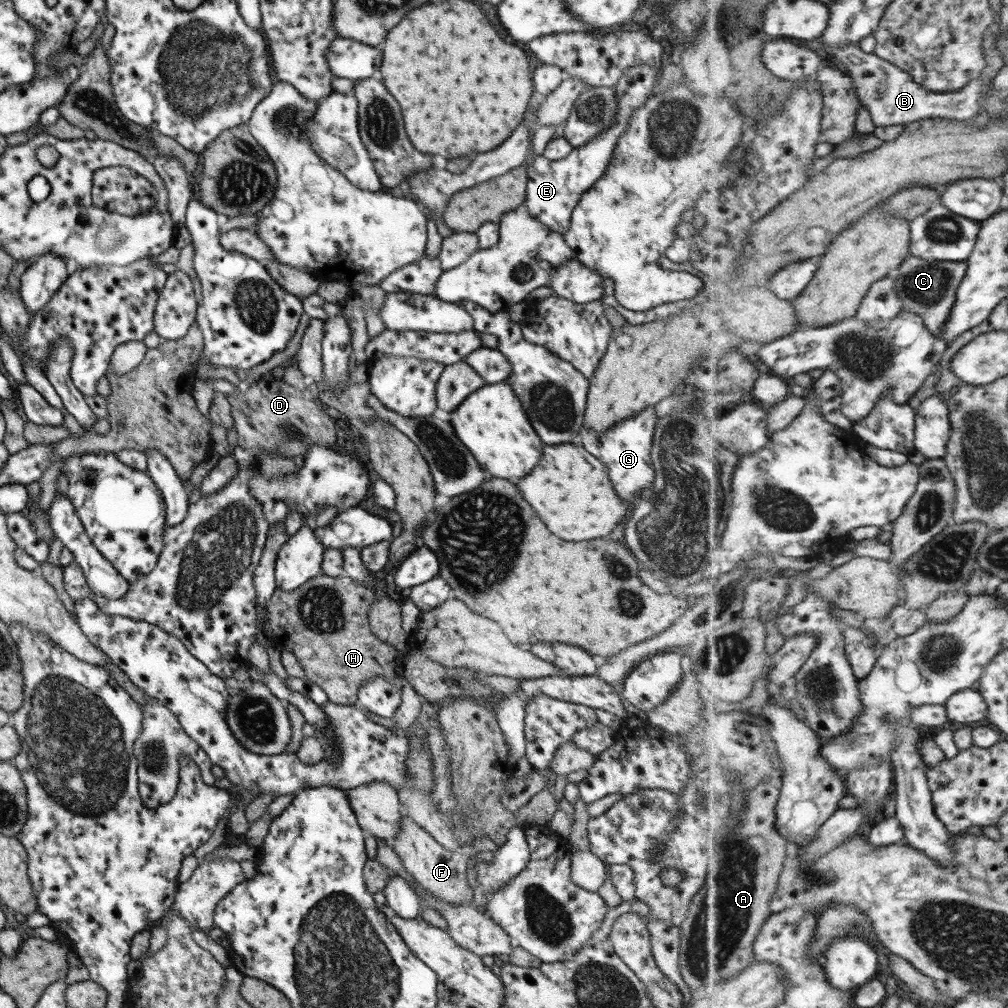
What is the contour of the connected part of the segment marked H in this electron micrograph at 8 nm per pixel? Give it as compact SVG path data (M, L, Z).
M345 574L336 577L317 575L292 591L275 587L262 606L262 625L268 632L269 644L275 649L292 652L299 661L304 676L323 689L328 701L356 706L356 689L359 685L373 678L390 679L399 673L400 655L390 644L379 640L368 625L368 612L378 595L379 592L356 583Z

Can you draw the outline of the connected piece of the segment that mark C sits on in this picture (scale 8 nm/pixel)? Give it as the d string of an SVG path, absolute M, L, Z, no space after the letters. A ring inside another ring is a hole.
M911 255L902 265L896 283L903 311L919 314L926 321L926 327L940 336L947 319L951 318L951 310L958 302L958 288L966 279L967 272L967 261L929 261Z

